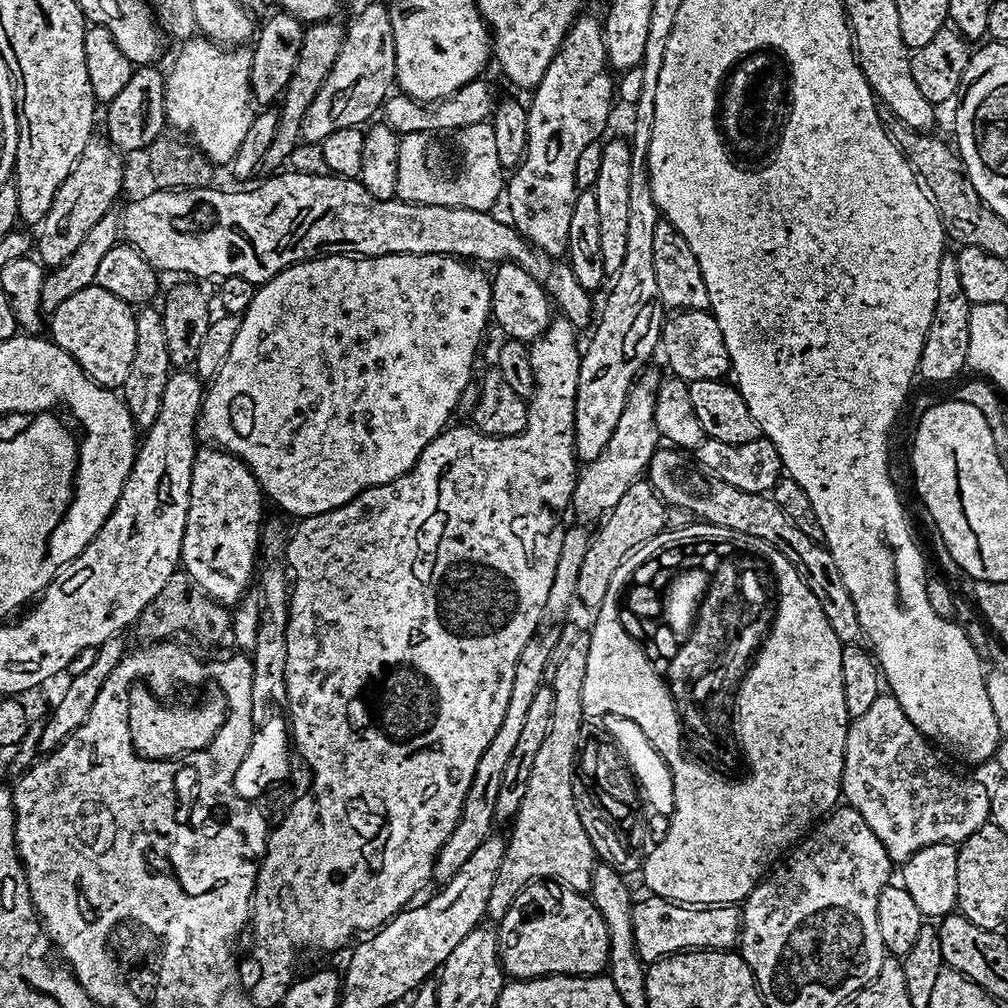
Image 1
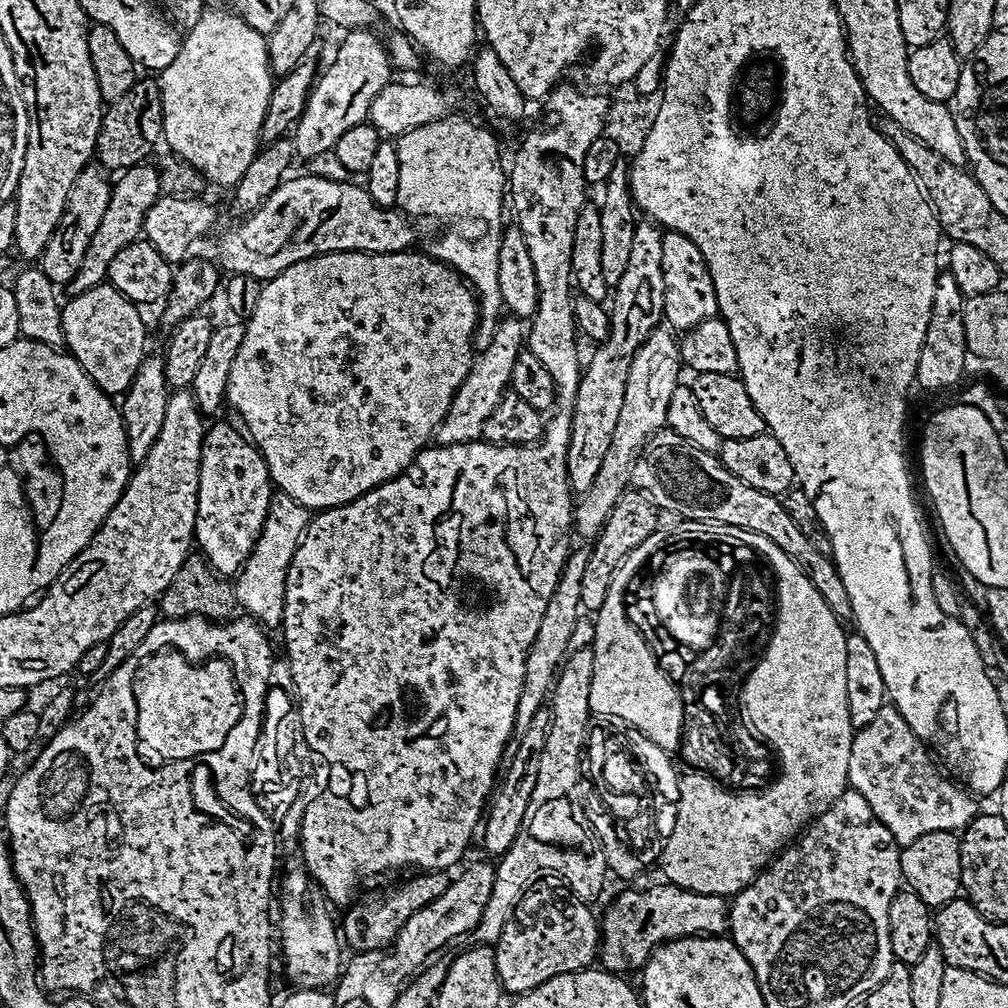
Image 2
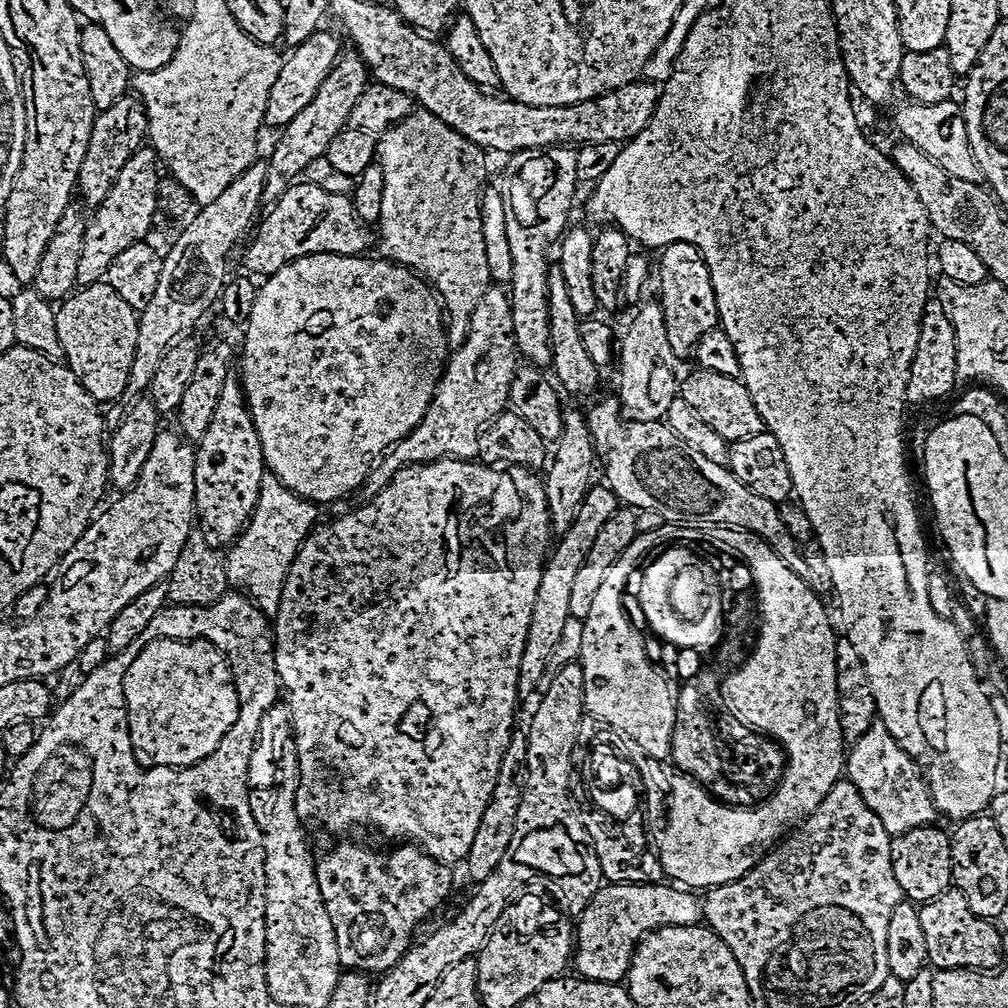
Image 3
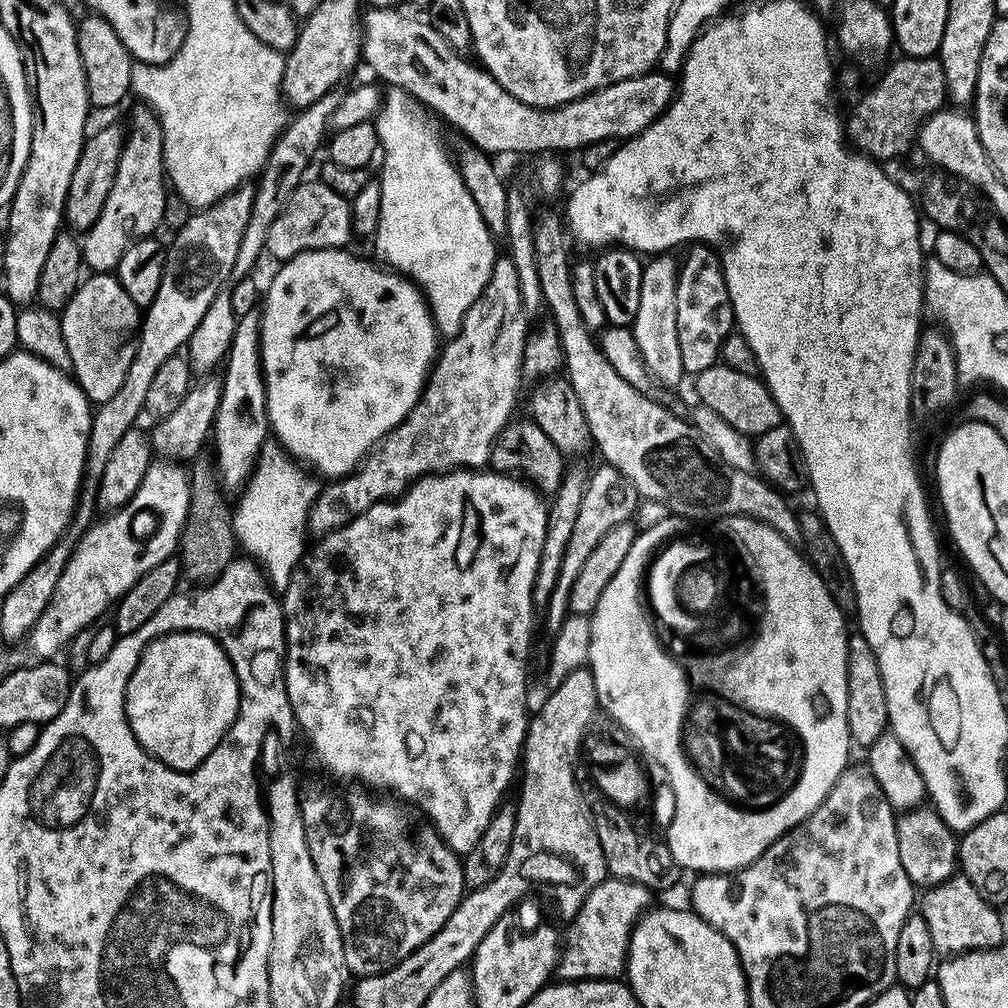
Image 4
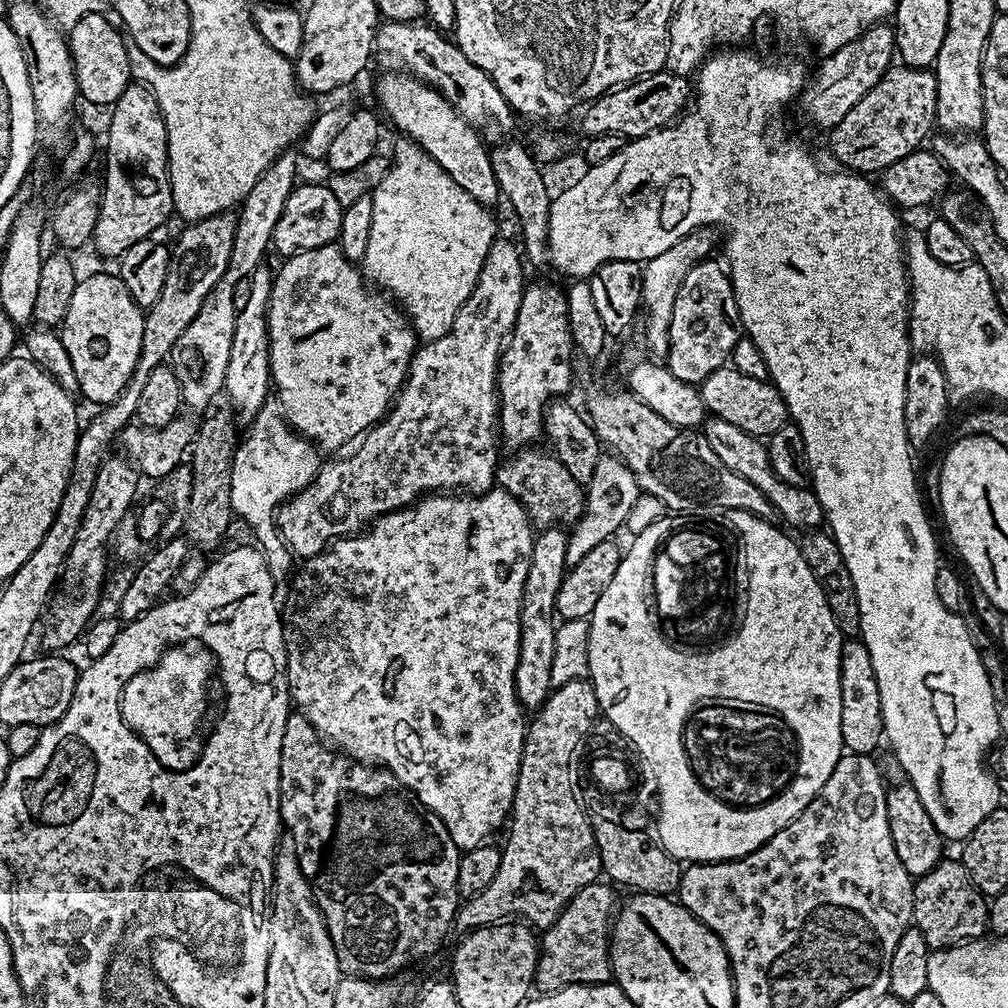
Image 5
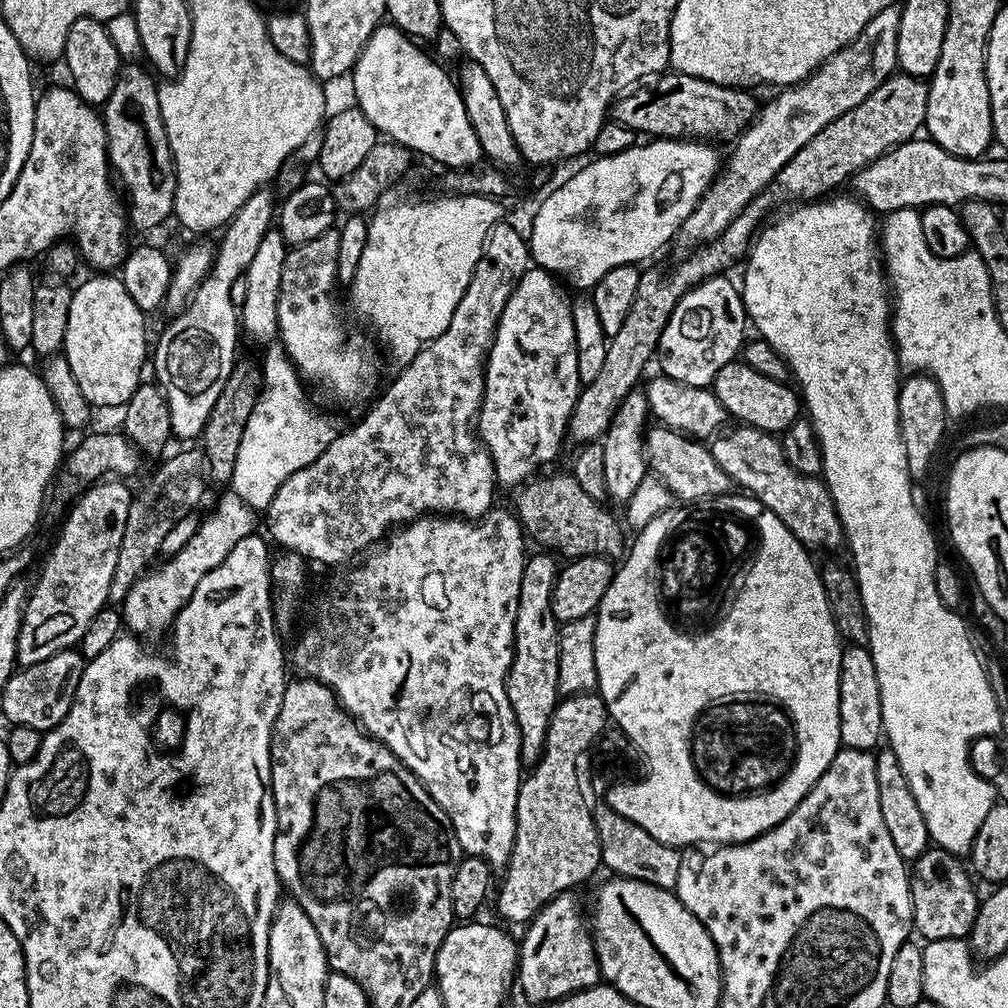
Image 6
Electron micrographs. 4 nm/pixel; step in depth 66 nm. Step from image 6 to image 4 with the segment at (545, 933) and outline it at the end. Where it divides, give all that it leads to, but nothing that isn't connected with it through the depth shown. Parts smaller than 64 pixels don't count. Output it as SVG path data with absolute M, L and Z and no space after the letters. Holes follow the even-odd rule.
M606 878L590 890L582 906L571 917L568 933L562 936L555 975L561 981L615 980L623 977L628 962L628 943L637 920L653 903L653 893L632 880Z

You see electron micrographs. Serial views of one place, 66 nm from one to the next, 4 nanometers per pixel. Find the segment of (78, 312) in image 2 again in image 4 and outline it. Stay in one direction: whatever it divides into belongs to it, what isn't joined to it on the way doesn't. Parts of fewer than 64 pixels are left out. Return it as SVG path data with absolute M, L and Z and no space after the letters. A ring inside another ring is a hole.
M92 274L77 288L72 301L62 309L60 325L70 350L72 372L93 405L105 404L122 386L136 357L141 309L128 297L112 274Z

